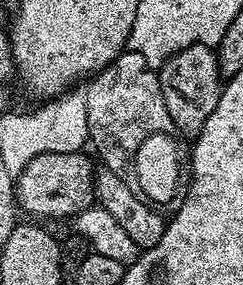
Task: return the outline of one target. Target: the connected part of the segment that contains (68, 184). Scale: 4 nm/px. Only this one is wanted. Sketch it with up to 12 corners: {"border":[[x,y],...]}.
{"border":[[84,152],[35,155],[16,200],[34,218],[94,204],[95,165]]}

